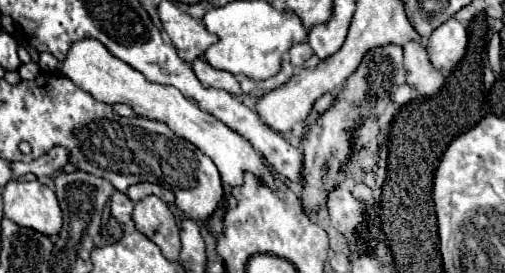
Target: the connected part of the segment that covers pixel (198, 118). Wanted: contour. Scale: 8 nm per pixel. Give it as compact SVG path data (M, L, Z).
M95 39L75 41L75 45L71 45L71 49L61 65L61 73L67 75L77 87L91 93L97 101L103 101L109 105L125 103L125 105L133 107L137 115L165 123L171 131L179 133L187 141L191 141L199 151L203 151L205 155L209 155L213 159L225 185L231 185L231 187L241 185L243 173L249 171L249 173L259 175L269 187L275 187L273 185L275 177L273 177L271 169L263 163L263 157L253 149L253 145L247 139L243 139L239 133L235 133L225 123L215 119L211 113L199 109L191 99L183 97L181 91L177 91L175 87L147 81L143 77L143 73L139 73L125 61L119 61L115 55L111 55L111 51L101 41L95 41Z

